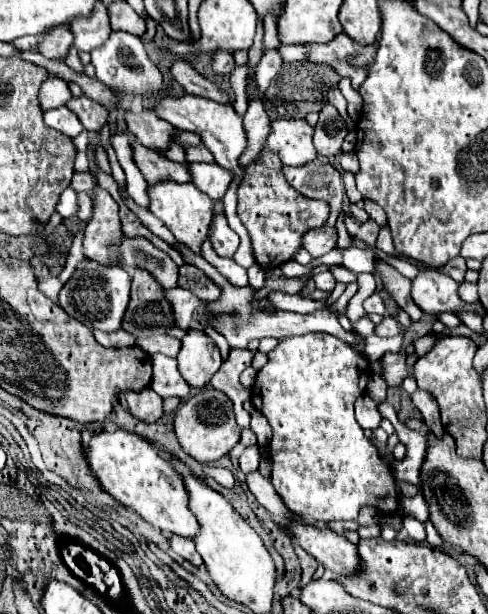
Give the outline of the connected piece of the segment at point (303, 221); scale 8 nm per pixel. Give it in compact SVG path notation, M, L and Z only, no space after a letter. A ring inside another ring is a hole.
M263 153L263 157L243 169L243 173L251 175L247 175L245 181L241 179L237 189L237 215L249 231L255 263L263 271L271 271L287 261L293 261L301 249L301 237L309 229L323 227L329 217L329 205L297 193L287 183L281 167L283 163L277 153Z

